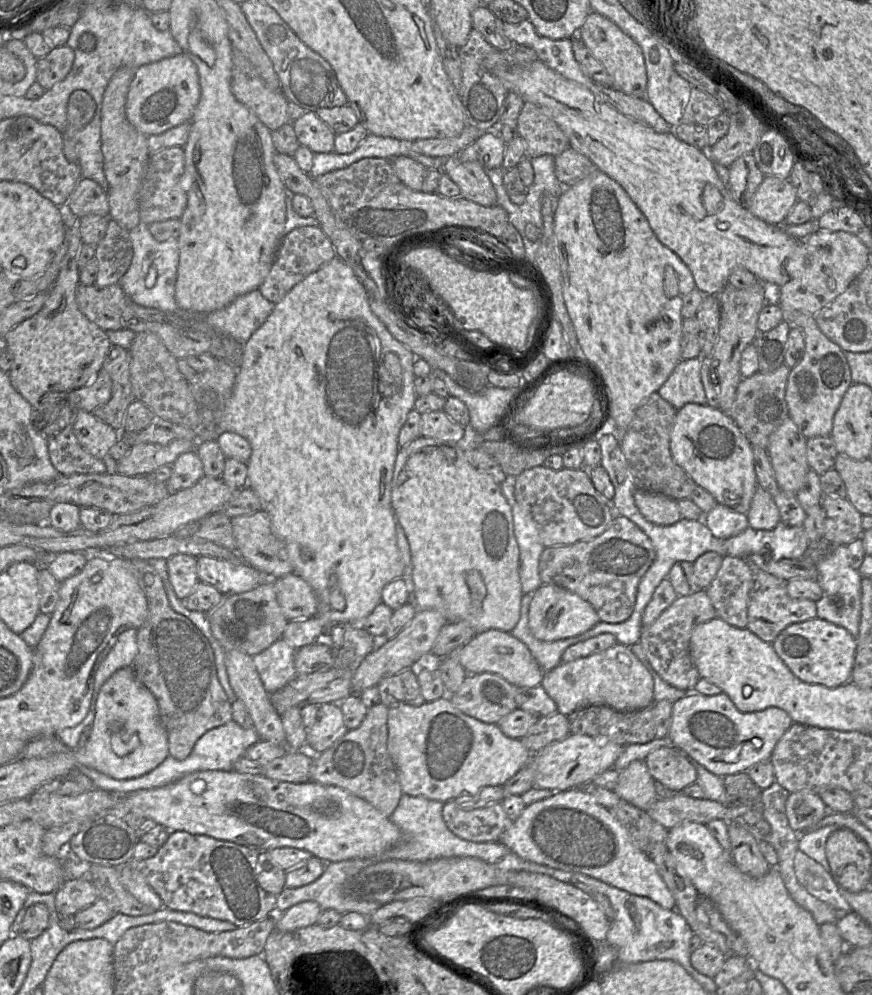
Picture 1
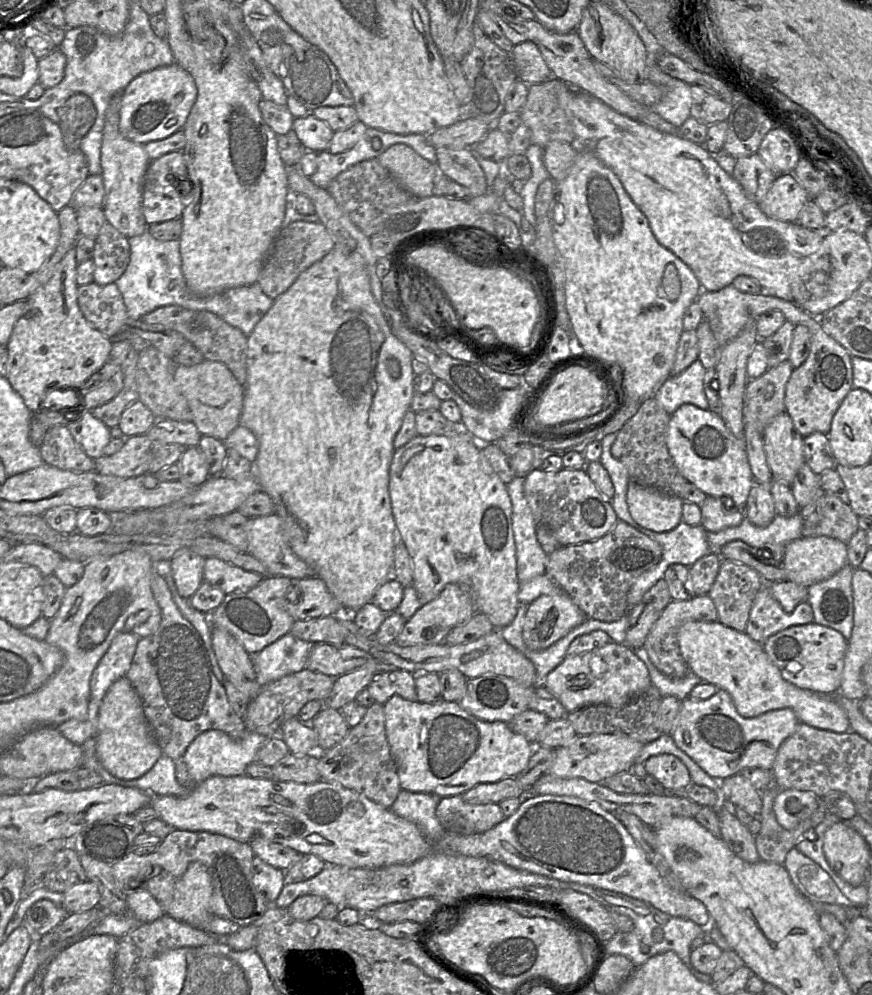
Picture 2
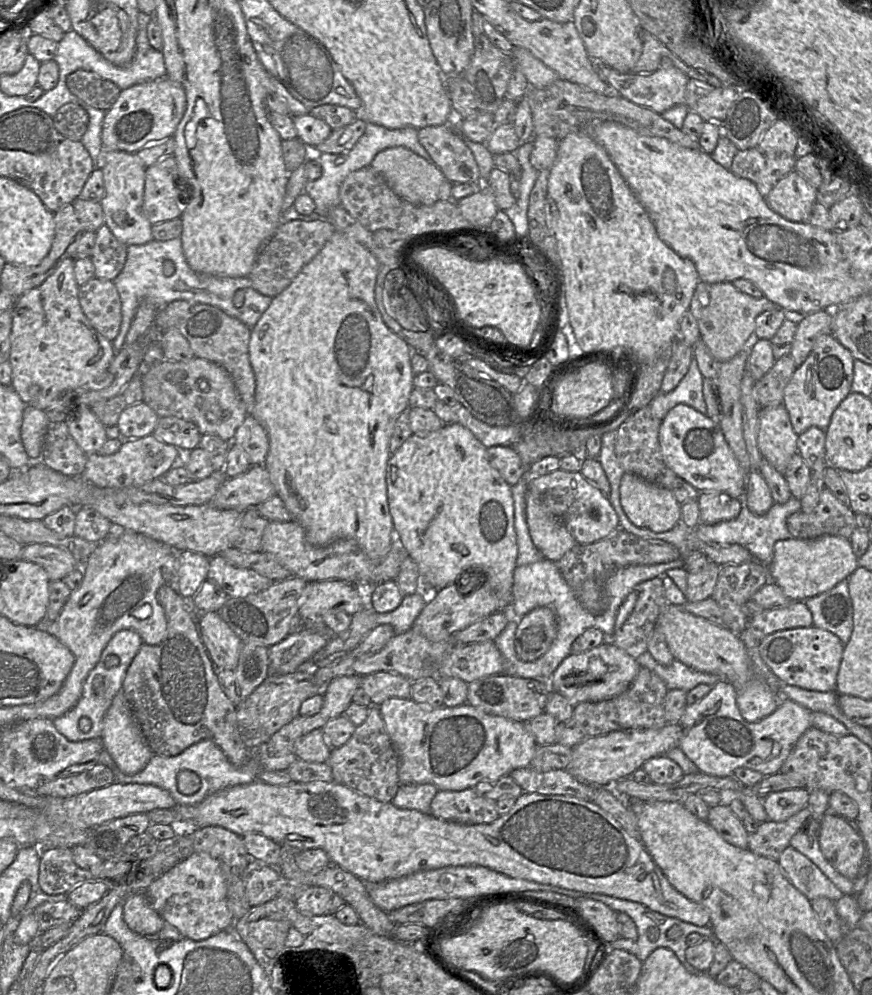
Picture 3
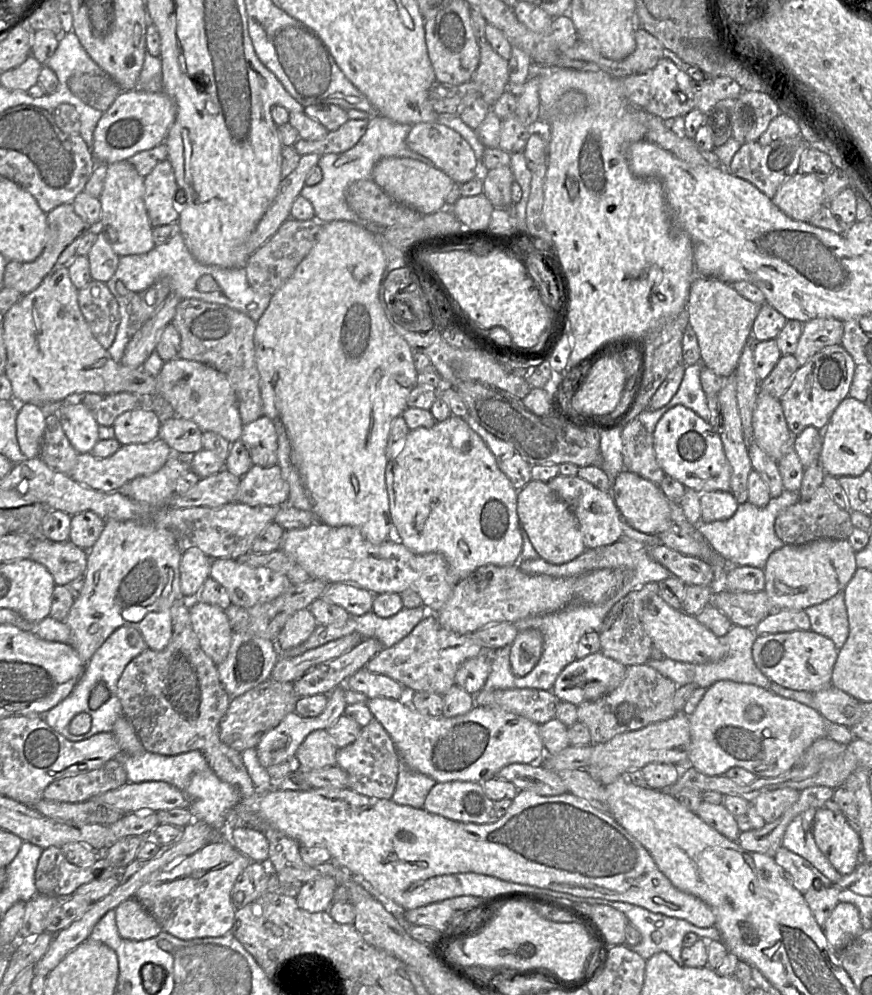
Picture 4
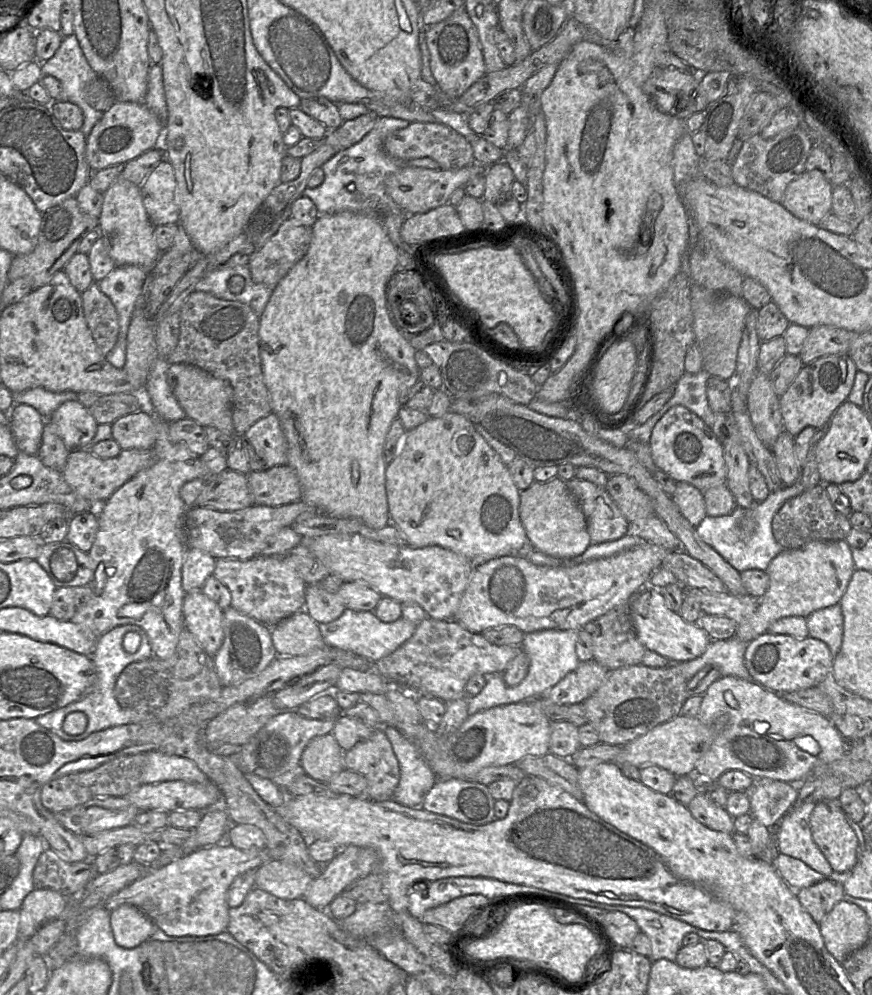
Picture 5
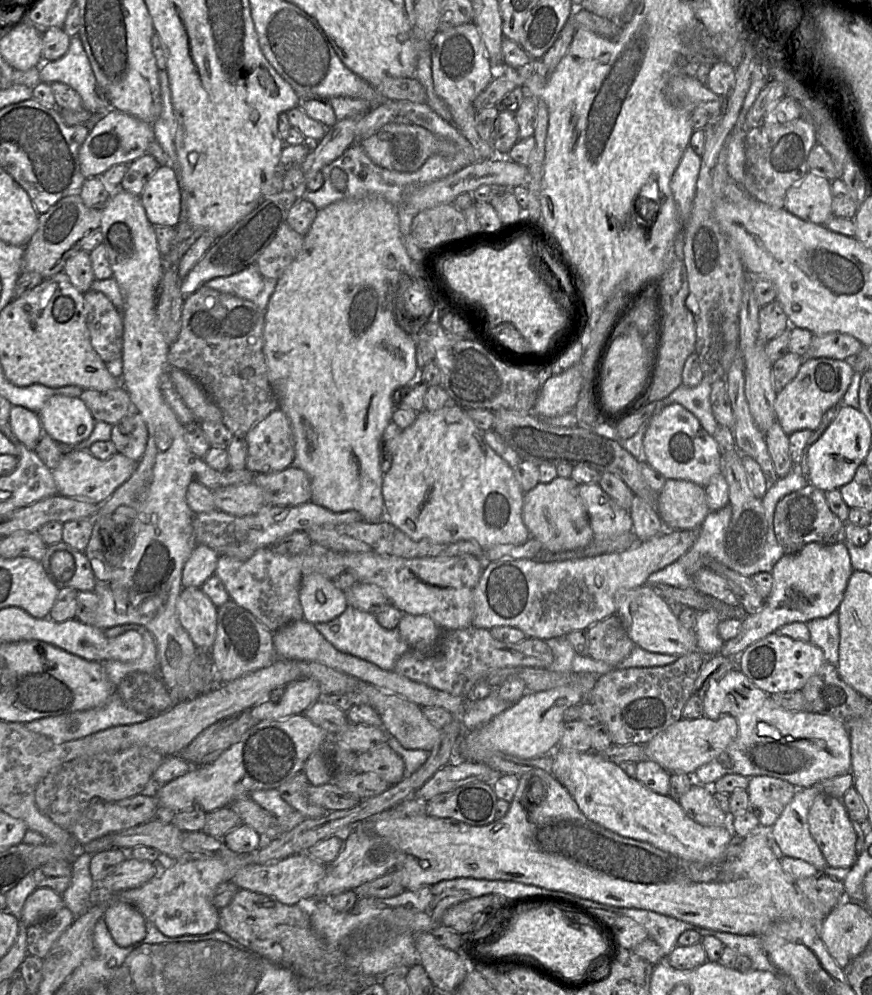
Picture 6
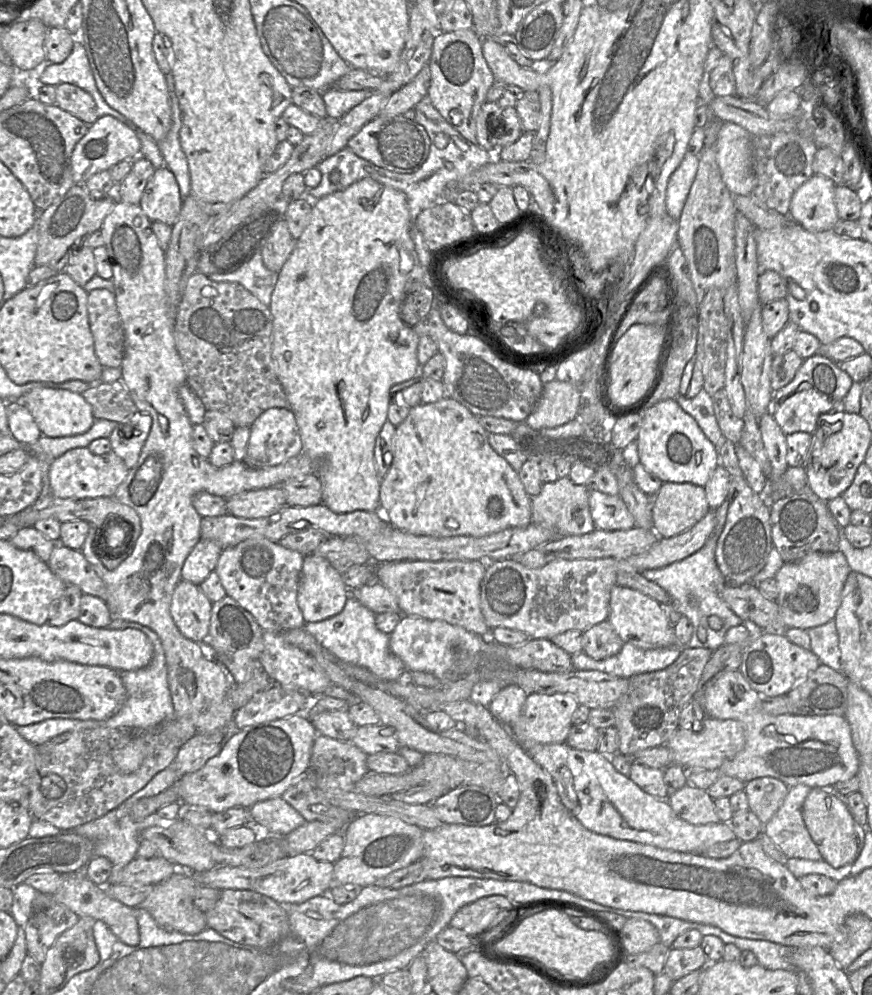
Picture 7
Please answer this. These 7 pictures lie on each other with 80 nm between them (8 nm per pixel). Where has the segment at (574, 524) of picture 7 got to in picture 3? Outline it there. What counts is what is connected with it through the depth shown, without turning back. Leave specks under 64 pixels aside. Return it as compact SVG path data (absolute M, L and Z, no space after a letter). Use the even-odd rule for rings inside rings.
M529 488L525 493L525 503L530 537L544 559L556 562L577 545L564 524L547 510Z

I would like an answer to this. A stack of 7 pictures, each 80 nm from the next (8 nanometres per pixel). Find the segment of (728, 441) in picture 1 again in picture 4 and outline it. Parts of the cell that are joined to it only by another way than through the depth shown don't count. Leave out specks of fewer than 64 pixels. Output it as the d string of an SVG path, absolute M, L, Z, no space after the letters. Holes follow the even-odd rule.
M682 405L668 410L653 431L656 460L665 475L674 478L698 494L729 491L731 468L720 435L694 411Z

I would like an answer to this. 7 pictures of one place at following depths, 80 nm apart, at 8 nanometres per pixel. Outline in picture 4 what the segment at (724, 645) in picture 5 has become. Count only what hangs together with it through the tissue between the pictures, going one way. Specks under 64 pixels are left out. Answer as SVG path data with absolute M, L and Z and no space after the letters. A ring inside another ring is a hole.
M732 626L729 632L719 637L721 642L728 647L727 656L721 660L696 664L675 661L668 658L655 660L650 658L645 664L654 668L663 676L672 680L677 686L695 684L697 687L708 688L720 680L730 680L739 683L753 684L767 690L772 690L771 682L755 665L752 657L752 646L757 635L751 628Z

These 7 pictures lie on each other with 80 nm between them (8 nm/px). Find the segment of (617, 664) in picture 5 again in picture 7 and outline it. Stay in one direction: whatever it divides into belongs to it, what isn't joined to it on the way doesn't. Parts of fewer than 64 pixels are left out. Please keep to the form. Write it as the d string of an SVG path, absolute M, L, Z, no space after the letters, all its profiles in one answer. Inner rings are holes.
M607 619L582 632L582 652L595 660L616 655L623 644Z

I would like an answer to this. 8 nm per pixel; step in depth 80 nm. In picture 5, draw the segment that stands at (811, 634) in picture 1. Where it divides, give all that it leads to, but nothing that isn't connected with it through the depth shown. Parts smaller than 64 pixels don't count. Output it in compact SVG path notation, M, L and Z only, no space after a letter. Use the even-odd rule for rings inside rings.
M765 632L747 643L744 654L745 666L752 680L777 694L816 687L829 672L833 673L833 661L834 657L828 646L821 640L810 636L799 639L790 635L774 634L772 632Z

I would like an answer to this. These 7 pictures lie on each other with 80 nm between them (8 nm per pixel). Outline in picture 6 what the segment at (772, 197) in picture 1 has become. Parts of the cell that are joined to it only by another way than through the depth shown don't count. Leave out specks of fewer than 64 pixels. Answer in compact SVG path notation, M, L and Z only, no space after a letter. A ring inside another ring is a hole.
M809 171L787 190L784 208L803 221L824 225L833 216L831 181Z

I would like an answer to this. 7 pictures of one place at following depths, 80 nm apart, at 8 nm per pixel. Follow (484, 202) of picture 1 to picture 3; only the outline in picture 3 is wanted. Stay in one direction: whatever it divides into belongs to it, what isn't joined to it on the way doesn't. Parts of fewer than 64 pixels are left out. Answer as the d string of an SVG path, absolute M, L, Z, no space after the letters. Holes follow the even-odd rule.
M452 127L421 128L418 130L418 140L447 180L452 183L483 184L472 151Z

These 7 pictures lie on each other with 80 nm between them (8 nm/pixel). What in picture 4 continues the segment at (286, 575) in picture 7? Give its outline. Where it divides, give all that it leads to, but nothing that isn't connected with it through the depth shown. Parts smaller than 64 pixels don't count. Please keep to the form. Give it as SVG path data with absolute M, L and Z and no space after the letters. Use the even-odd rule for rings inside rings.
M235 559L212 560L209 576L225 588L232 605L244 608L271 601L292 586L283 574L265 567L252 567Z

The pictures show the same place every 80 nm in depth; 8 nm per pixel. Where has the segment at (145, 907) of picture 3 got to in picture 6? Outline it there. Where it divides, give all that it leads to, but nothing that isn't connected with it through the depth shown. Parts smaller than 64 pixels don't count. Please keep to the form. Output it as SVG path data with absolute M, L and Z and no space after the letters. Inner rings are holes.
M114 901L106 908L102 918L118 946L137 944L146 935L145 916L129 903Z

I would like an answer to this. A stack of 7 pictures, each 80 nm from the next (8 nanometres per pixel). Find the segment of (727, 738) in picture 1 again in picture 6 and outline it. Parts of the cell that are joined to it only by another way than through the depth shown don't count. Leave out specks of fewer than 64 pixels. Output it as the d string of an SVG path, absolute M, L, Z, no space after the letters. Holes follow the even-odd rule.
M738 668L724 674L715 682L711 682L702 695L703 716L717 720L723 715L733 716L738 723L738 734L724 753L712 761L700 766L693 774L695 781L711 787L714 782L726 774L775 777L789 782L796 788L811 787L814 784L851 772L851 744L847 726L840 720L826 714L816 712L789 711L774 703L769 694L756 687ZM763 724L770 725L779 731L771 737L759 732Z

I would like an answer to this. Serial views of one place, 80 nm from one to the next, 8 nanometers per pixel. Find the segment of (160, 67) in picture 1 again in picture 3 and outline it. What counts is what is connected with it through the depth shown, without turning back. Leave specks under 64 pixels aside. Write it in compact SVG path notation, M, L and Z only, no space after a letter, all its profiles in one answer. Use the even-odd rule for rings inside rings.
M168 77L138 83L121 90L118 99L106 111L103 120L103 149L136 153L146 144L173 136L186 106L184 88Z

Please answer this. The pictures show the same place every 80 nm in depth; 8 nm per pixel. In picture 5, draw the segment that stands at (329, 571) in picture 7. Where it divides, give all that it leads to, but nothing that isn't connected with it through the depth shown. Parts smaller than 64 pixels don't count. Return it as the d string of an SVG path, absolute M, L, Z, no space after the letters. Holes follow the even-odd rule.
M318 584L306 586L304 610L316 623L332 622L339 618L345 609L345 605L335 593L322 589Z

